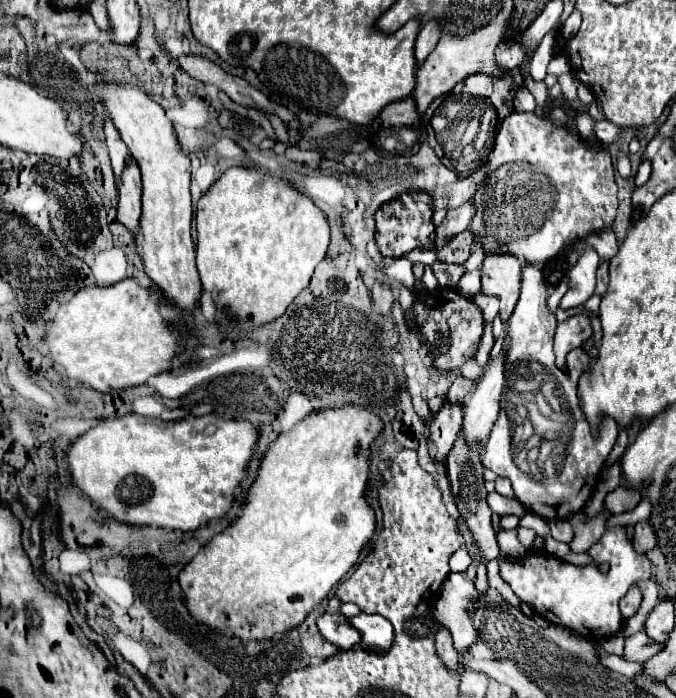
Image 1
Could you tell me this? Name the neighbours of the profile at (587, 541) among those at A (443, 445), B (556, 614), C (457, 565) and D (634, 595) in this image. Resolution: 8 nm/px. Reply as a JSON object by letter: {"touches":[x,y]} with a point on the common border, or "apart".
{"A":"apart","B":{"touches":[597,541]},"C":"apart","D":"apart"}

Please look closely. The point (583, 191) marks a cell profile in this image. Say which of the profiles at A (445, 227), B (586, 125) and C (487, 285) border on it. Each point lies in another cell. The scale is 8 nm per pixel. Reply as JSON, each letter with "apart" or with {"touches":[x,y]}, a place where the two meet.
{"A":{"touches":[472,214]},"B":{"touches":[584,139]},"C":{"touches":[506,253]}}

